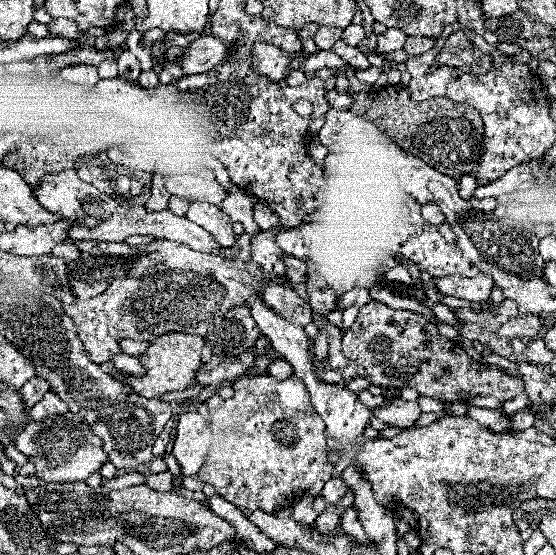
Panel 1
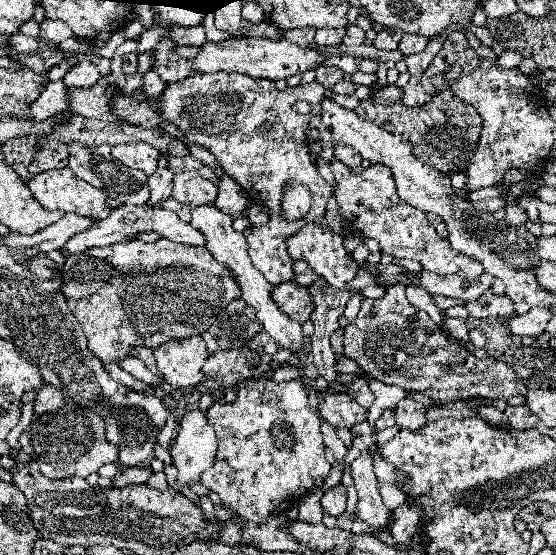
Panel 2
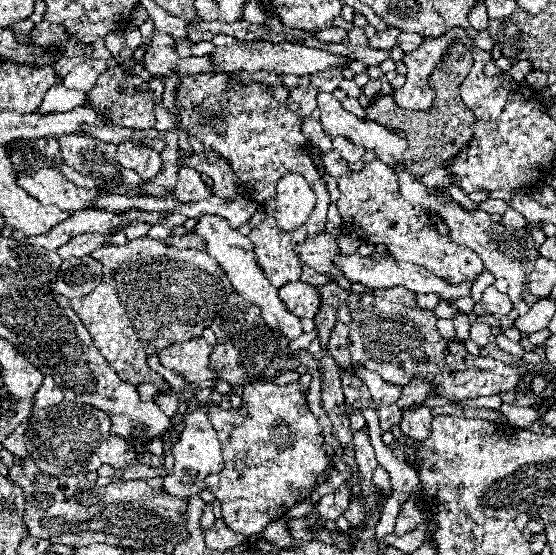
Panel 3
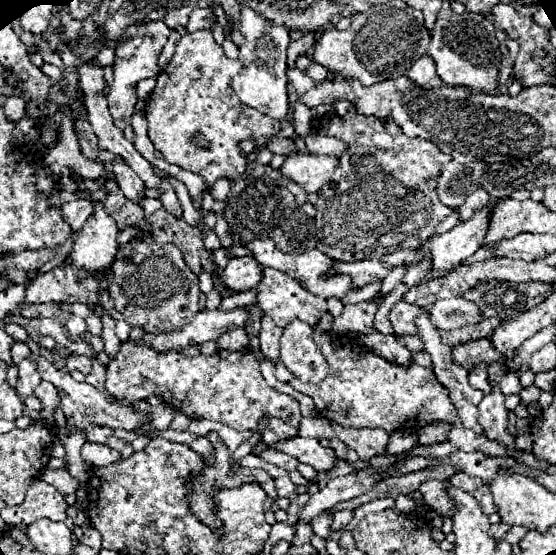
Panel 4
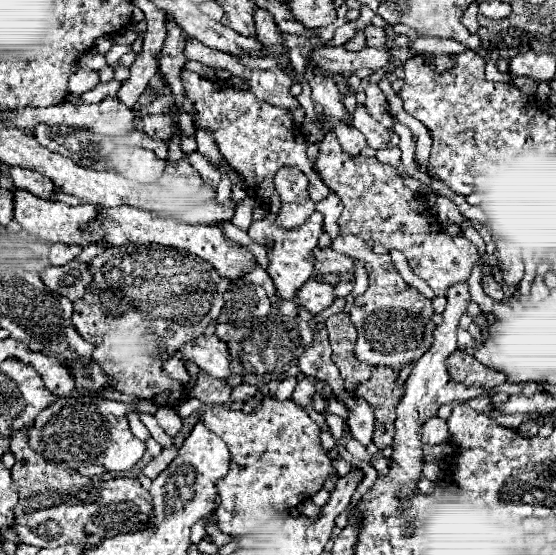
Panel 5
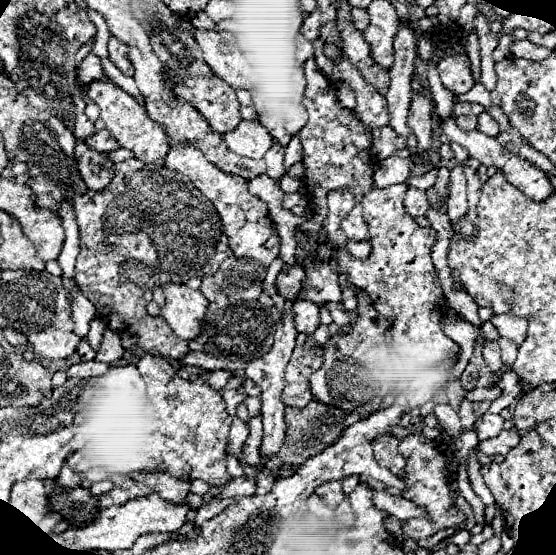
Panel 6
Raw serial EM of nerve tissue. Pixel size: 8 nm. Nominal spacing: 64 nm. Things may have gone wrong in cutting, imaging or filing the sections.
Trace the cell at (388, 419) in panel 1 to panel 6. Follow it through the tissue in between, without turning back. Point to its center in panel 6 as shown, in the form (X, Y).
(333, 492)

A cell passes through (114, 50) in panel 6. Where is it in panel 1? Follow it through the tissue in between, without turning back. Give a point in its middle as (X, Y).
(63, 192)

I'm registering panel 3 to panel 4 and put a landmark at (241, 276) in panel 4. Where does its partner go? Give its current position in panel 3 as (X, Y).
(310, 297)

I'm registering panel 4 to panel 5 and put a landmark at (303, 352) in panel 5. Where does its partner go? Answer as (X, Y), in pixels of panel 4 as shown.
(221, 224)

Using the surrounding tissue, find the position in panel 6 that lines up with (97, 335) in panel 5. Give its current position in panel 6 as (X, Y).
(94, 229)

